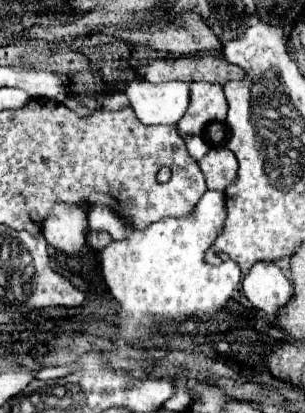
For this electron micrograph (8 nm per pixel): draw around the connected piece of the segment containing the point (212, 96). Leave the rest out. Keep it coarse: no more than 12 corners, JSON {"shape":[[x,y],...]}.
{"shape":[[191,83],[187,113],[177,123],[183,137],[203,135],[225,121],[227,101],[213,83]]}

